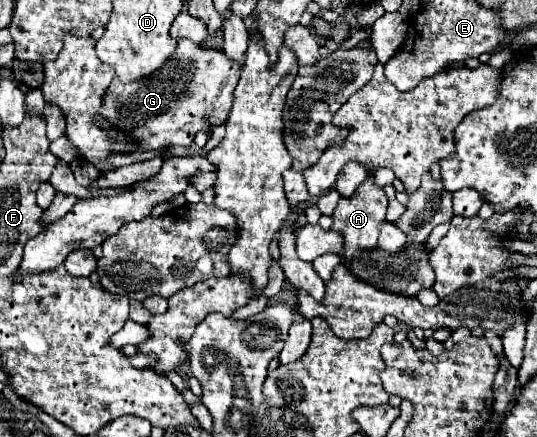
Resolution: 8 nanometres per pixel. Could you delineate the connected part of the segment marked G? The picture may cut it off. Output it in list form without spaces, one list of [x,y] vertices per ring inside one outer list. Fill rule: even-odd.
[[[177,42],[175,54],[163,68],[155,70],[151,78],[139,82],[119,82],[115,78],[103,94],[103,116],[111,128],[123,132],[137,144],[139,152],[165,148],[171,144],[191,146],[197,132],[205,132],[207,124],[213,128],[225,124],[233,104],[233,90],[239,82],[241,66],[231,62],[221,48],[203,46],[195,42]]]

